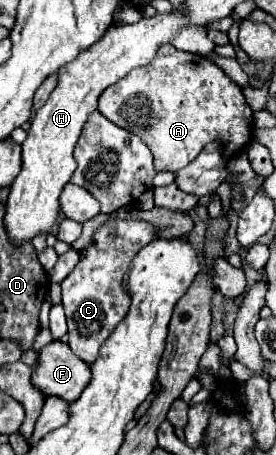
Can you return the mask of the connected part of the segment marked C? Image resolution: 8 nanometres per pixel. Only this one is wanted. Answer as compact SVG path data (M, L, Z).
M108 220L104 222L92 236L92 242L80 250L80 262L70 276L62 282L62 306L68 318L68 346L70 350L84 360L86 364L92 364L98 358L98 350L104 344L106 336L114 332L118 322L124 320L128 308L130 308L130 296L122 288L124 274L134 258L134 252L138 252L142 246L146 246L150 240L154 240L156 232L150 222L144 220Z

